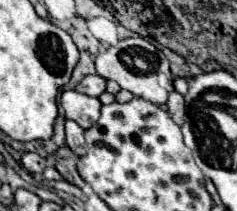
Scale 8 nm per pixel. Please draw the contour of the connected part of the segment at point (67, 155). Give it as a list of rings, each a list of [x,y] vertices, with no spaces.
[[[68,146],[58,148],[58,152],[56,152],[56,170],[60,172],[60,176],[66,182],[82,188],[84,186],[84,180],[80,178],[78,170],[76,170],[76,162],[78,162],[78,156]]]

